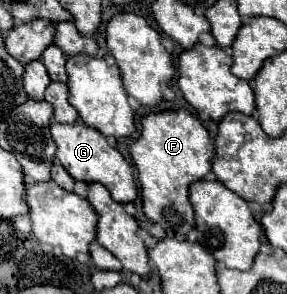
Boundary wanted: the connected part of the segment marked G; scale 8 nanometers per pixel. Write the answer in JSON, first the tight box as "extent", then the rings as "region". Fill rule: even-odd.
{"extent":[50,122,138,204],"region":[[[52,122],[50,132],[52,132],[52,138],[58,146],[56,158],[60,160],[60,164],[66,168],[66,172],[74,180],[84,182],[84,184],[94,184],[94,182],[104,184],[110,190],[112,198],[120,204],[128,204],[128,202],[136,200],[138,186],[134,180],[132,166],[124,160],[124,156],[114,146],[108,144],[108,140],[98,130],[84,126],[82,122],[76,122],[70,126],[62,126],[58,122]]]}

